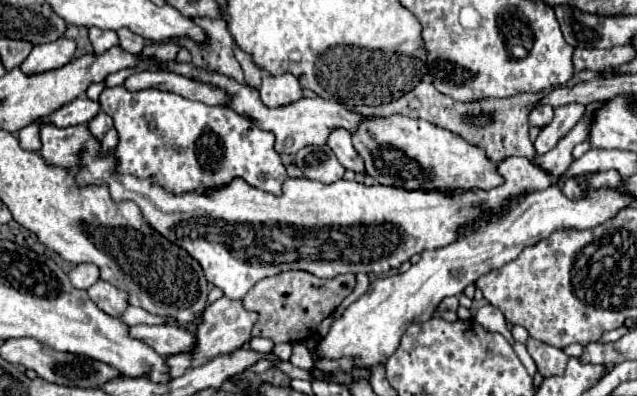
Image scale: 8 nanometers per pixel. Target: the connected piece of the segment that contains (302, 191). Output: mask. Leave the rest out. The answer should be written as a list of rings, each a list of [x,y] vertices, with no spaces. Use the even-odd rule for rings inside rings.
[[[45,125],[41,127],[41,141],[43,149],[39,155],[45,159],[45,163],[61,165],[61,167],[73,167],[83,165],[85,169],[79,171],[77,181],[79,185],[107,185],[113,199],[131,199],[135,201],[145,221],[155,229],[161,231],[163,237],[167,237],[171,243],[177,243],[183,247],[193,259],[197,259],[205,271],[205,277],[209,283],[219,287],[227,299],[243,299],[245,293],[261,279],[277,275],[281,271],[291,269],[303,269],[317,277],[337,277],[343,273],[387,273],[391,269],[397,269],[403,261],[409,261],[411,255],[423,253],[427,249],[437,249],[453,243],[453,239],[465,235],[461,227],[465,223],[479,221],[481,215],[489,209],[499,209],[501,203],[505,203],[511,195],[539,191],[549,185],[553,185],[557,179],[549,173],[541,171],[533,161],[513,157],[501,161],[497,167],[505,179],[501,187],[495,187],[493,191],[453,191],[449,195],[441,195],[439,191],[401,191],[399,187],[381,187],[381,185],[363,185],[355,181],[337,181],[331,185],[317,183],[311,179],[287,179],[283,183],[283,195],[275,197],[265,191],[259,191],[255,187],[249,187],[243,179],[235,179],[229,187],[223,187],[221,191],[211,193],[197,193],[197,195],[169,195],[167,191],[161,191],[161,187],[153,187],[151,179],[137,179],[131,175],[115,175],[113,173],[113,153],[101,155],[101,143],[93,139],[87,131],[87,125],[77,127],[53,127]],[[481,201],[481,207],[475,209],[473,203]]]

